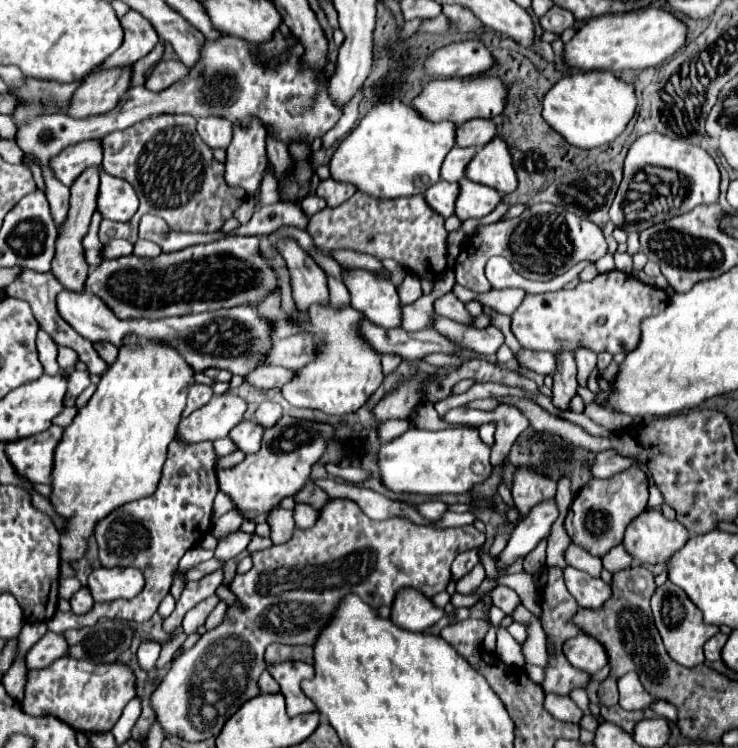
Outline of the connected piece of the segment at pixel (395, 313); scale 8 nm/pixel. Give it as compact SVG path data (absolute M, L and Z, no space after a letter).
M352 270L352 272L344 272L344 284L352 296L350 306L354 306L354 310L362 312L366 320L370 320L372 324L376 324L384 330L402 326L402 304L400 304L398 292L390 280L376 280L372 276L372 272L368 272L368 270Z

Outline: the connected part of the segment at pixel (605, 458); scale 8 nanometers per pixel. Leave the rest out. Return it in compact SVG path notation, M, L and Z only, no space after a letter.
M606 450L606 452L596 454L596 460L594 460L594 464L592 464L590 472L592 472L592 476L594 476L594 478L606 480L606 478L612 478L614 474L618 474L618 472L622 472L622 470L630 468L632 464L634 464L632 460L626 460L626 458L618 456L616 452Z

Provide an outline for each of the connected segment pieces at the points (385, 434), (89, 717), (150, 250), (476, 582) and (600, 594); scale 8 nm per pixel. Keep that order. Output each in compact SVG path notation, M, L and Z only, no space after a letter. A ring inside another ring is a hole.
M386 420L380 424L380 436L384 442L390 442L394 440L396 436L402 436L406 430L414 428L414 422L412 420Z
M64 656L54 664L28 670L24 698L21 707L27 714L40 716L50 714L58 720L70 720L70 728L80 732L108 732L122 716L124 706L136 696L134 674L128 666L114 664L94 664L90 660L76 660Z
M138 240L138 242L134 244L134 254L140 256L140 258L154 258L154 256L158 256L160 252L162 252L160 246L156 246L154 242L148 242L148 240Z
M478 564L472 572L468 572L466 576L462 576L462 578L456 582L456 592L458 592L458 594L472 594L472 592L478 590L478 586L482 584L484 578L486 578L484 568L482 568L482 564Z
M572 566L564 568L564 582L580 608L596 610L612 598L612 588L606 582L602 582L602 578L592 578L590 574Z

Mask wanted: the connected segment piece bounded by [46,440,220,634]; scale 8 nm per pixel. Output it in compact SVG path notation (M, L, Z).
M174 440L168 446L168 460L164 464L156 492L148 498L140 498L112 510L108 516L96 522L94 530L100 564L104 568L134 566L142 570L146 576L146 588L134 600L114 600L110 604L94 604L94 608L86 614L56 610L50 622L46 622L48 630L62 634L70 628L84 628L96 624L100 618L124 618L136 622L152 618L162 598L170 592L172 576L178 568L180 558L184 556L186 550L198 544L210 530L212 502L218 494L218 480L216 480L218 460L220 456L216 454L212 442L186 444Z

